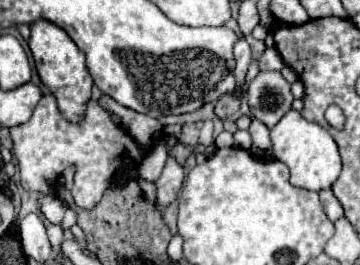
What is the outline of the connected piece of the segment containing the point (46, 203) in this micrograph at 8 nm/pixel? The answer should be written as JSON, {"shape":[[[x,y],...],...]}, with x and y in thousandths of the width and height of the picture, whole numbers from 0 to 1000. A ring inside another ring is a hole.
{"shape":[[[119,743],[119,751],[114,751],[114,796],[119,796],[119,811],[125,811],[142,842],[169,849],[175,811],[181,811],[181,796],[186,796],[186,774],[181,774],[169,751]]]}

